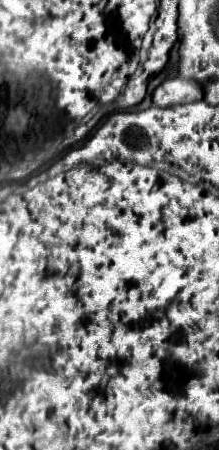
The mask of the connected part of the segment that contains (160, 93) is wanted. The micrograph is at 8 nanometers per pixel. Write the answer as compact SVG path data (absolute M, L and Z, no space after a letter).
M183 77L165 79L153 93L153 103L159 107L175 105L175 103L193 103L203 99L203 89L197 81L189 81Z

